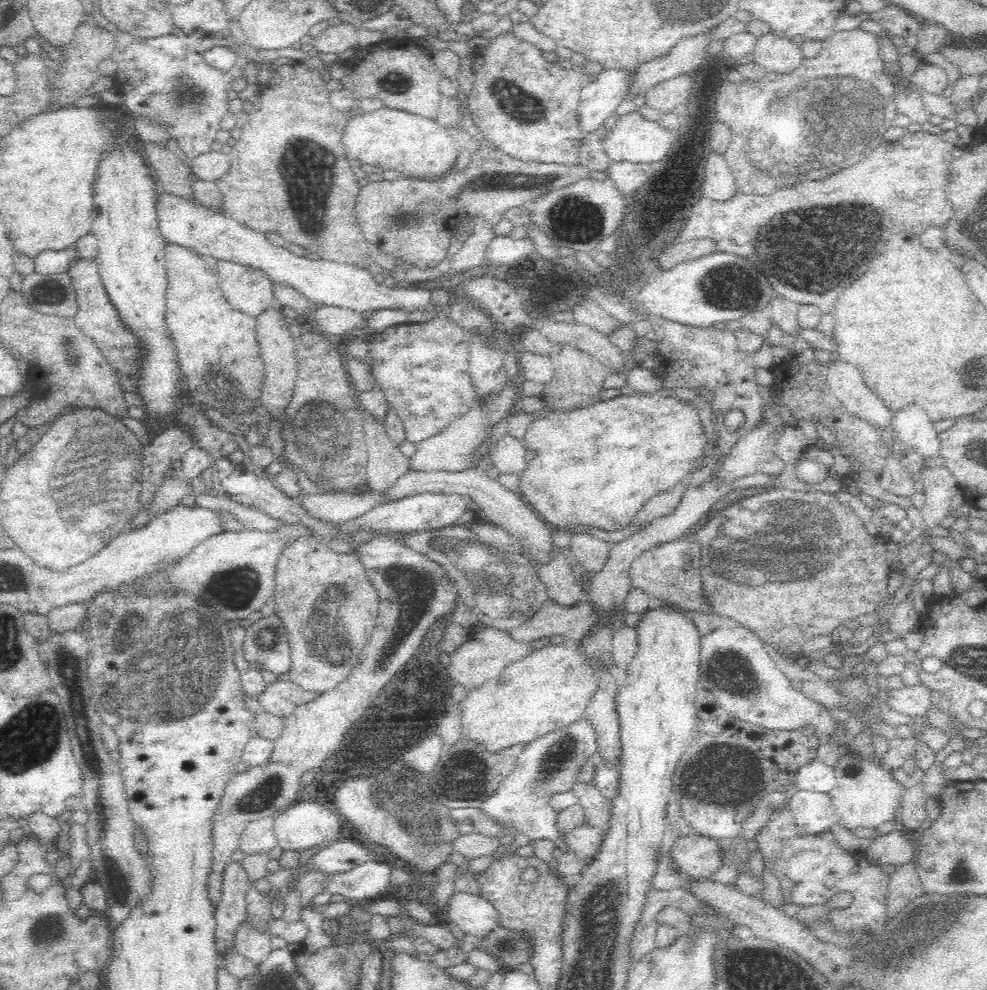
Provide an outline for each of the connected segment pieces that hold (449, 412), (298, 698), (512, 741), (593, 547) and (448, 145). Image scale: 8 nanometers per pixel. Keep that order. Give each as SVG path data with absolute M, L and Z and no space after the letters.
M434 318L420 324L403 323L374 333L368 344L369 356L367 365L372 375L379 382L385 399L396 414L403 420L408 441L422 442L432 434L444 430L455 418L466 414L474 404L474 388L470 384L468 374L468 358L470 358L470 342L462 330L450 326L449 322Z
M281 678L274 684L268 684L266 692L256 702L260 703L268 712L286 718L297 706L312 702L318 696L320 696L320 692L304 690L296 682Z
M569 642L558 645L547 645L533 654L523 656L517 662L512 662L504 671L496 677L482 682L480 686L474 686L468 690L462 702L457 702L460 708L460 732L462 738L480 744L488 753L498 754L516 744L528 744L534 742L540 736L546 736L554 730L560 730L574 720L578 720L584 714L584 708L588 704L588 698L592 696L596 688L594 674L588 662L579 654L575 646Z
M573 533L568 548L590 575L600 572L606 566L611 545L588 533Z
M382 108L374 114L370 112L350 120L344 146L348 146L348 154L352 158L358 158L372 166L380 166L384 170L396 170L428 183L448 176L456 166L460 154L458 142L438 122L390 108Z

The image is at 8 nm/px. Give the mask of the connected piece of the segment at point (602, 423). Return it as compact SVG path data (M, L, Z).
M634 392L632 396L622 396L622 398L614 398L614 400L608 400L608 402L598 402L594 406L588 406L588 408L582 408L582 410L552 412L543 416L543 418L534 418L530 422L526 434L521 439L525 448L534 451L536 456L533 456L527 461L524 472L519 476L518 486L519 492L521 492L520 496L553 531L561 530L570 532L570 530L574 530L578 526L588 526L588 528L601 528L602 530L608 530L608 532L614 532L614 530L620 530L629 526L631 524L630 520L634 520L642 506L654 494L658 494L658 492L674 486L674 482L678 482L678 480L686 476L692 462L694 462L694 458L700 456L700 452L702 452L702 448L704 448L704 444L707 442L704 438L697 409L677 397L666 397L664 393L646 396L644 393Z

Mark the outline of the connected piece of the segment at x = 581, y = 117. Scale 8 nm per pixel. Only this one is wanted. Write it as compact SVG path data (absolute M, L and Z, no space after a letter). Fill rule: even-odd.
M606 69L598 78L582 89L578 102L578 124L582 136L594 134L612 116L626 92L630 71Z

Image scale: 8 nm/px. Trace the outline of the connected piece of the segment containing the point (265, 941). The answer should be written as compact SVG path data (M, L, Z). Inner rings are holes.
M245 922L236 933L235 952L259 965L273 951L270 936L268 930L254 929Z

